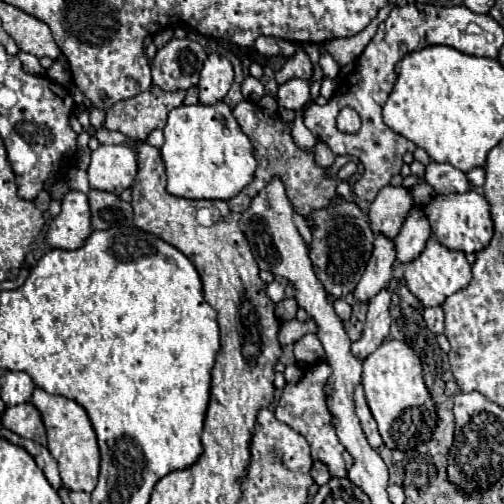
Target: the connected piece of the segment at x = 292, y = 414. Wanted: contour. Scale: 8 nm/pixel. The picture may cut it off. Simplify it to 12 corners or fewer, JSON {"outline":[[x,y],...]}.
{"outline":[[326,362],[286,384],[276,418],[300,432],[330,474],[348,474],[332,426]]}

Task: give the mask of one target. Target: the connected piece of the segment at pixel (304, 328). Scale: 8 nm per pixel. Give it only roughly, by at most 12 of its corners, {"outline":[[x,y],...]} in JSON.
{"outline":[[311,317],[306,322],[284,321],[278,334],[282,346],[317,333]]}

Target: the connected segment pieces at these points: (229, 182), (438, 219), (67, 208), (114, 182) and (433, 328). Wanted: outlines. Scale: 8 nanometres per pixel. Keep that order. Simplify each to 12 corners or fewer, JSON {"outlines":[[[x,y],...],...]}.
{"outlines":[[[224,102],[174,108],[172,196],[230,200],[254,148]],[[474,190],[438,194],[424,206],[434,238],[480,252],[494,228]],[[70,190],[46,232],[50,248],[76,250],[90,226],[88,198]],[[100,144],[88,166],[90,188],[120,194],[138,160],[130,146]],[[440,306],[424,308],[424,322],[430,332],[444,332]]]}

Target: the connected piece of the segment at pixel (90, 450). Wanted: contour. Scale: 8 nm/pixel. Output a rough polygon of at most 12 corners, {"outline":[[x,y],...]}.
{"outline":[[32,394],[68,490],[92,492],[100,472],[86,410]]}

